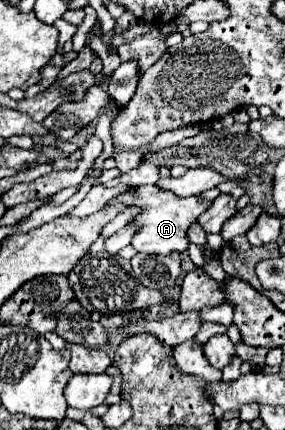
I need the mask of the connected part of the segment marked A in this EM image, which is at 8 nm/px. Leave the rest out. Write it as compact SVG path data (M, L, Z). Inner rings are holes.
M143 185L137 187L135 193L125 193L113 199L113 203L125 203L127 207L139 205L145 211L135 219L135 223L141 225L141 231L133 237L131 245L135 247L137 253L147 253L147 255L169 255L171 251L187 251L189 249L189 237L187 229L189 225L197 223L197 217L205 213L211 207L211 201L201 199L201 197L177 197L175 193L161 189L157 185Z

